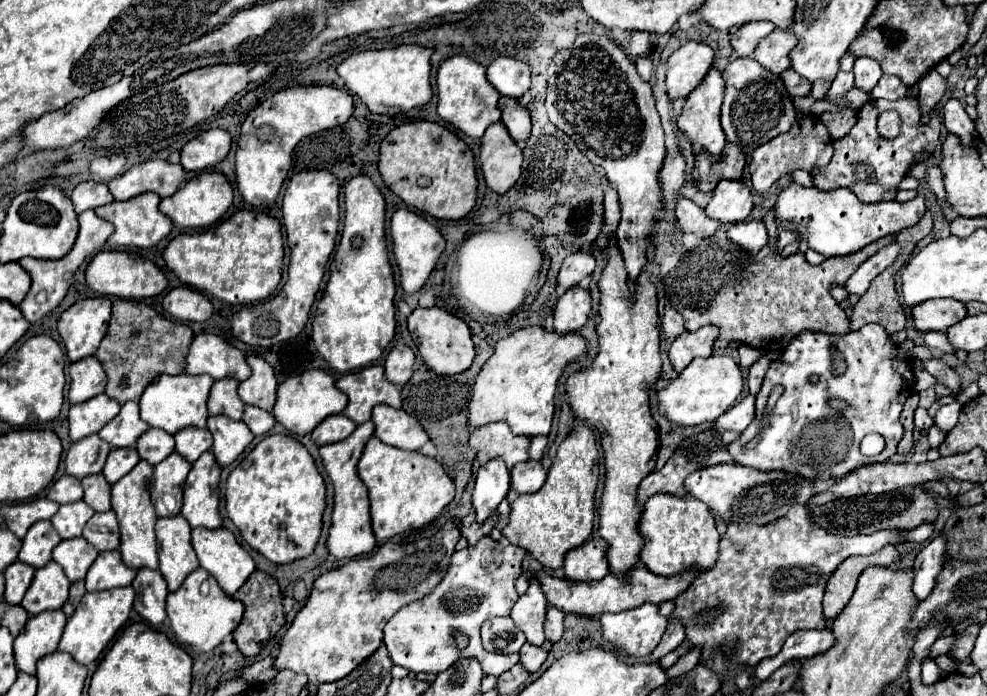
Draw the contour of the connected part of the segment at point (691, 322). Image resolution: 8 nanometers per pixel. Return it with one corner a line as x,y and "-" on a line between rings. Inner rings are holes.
724,228
714,236
704,238
694,250
684,252
678,266
670,270
662,282
666,300
684,316
686,330
698,330
700,326
712,324
720,330
720,348
726,348
730,342
744,342
754,348
776,352
782,352
802,330
846,334
850,330
848,316
832,298
830,288
844,286
862,262
878,248
892,242
892,236
880,238
854,254
826,258
818,266
808,264
802,252
782,256
776,242
778,238
768,242
758,254
748,254
726,238
-
702,244
706,244
706,268
702,266

